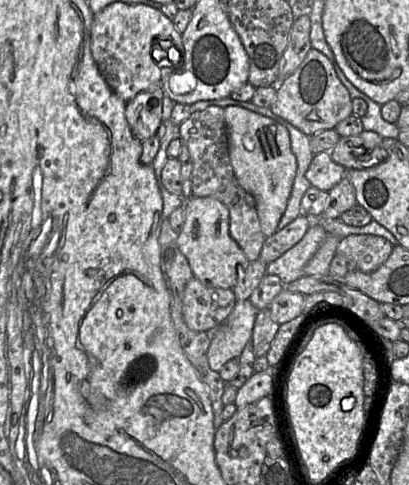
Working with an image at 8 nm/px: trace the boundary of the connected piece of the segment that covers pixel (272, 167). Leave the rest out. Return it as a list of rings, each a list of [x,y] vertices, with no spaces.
[[[227,106],[224,115],[230,162],[239,185],[253,196],[260,227],[266,237],[277,231],[286,210],[297,172],[287,128],[264,115],[241,106]]]

